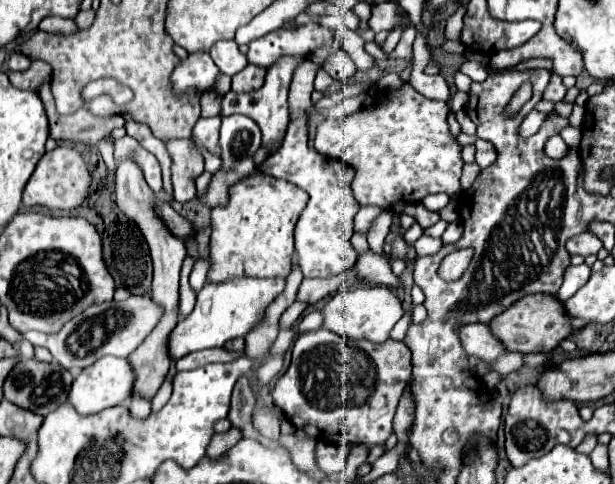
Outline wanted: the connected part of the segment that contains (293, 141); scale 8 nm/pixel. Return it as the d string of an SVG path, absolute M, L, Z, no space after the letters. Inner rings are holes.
M304 60L294 70L290 82L290 130L286 132L282 148L259 165L259 173L284 178L296 184L298 188L306 190L310 196L294 230L298 264L304 278L330 278L354 266L356 262L356 252L350 244L352 220L354 212L358 212L358 202L352 194L354 170L350 166L344 166L342 162L324 158L322 154L310 150L308 146L308 118L310 118L308 110L312 108L310 94L314 90L314 78L318 68L320 66L316 62Z

